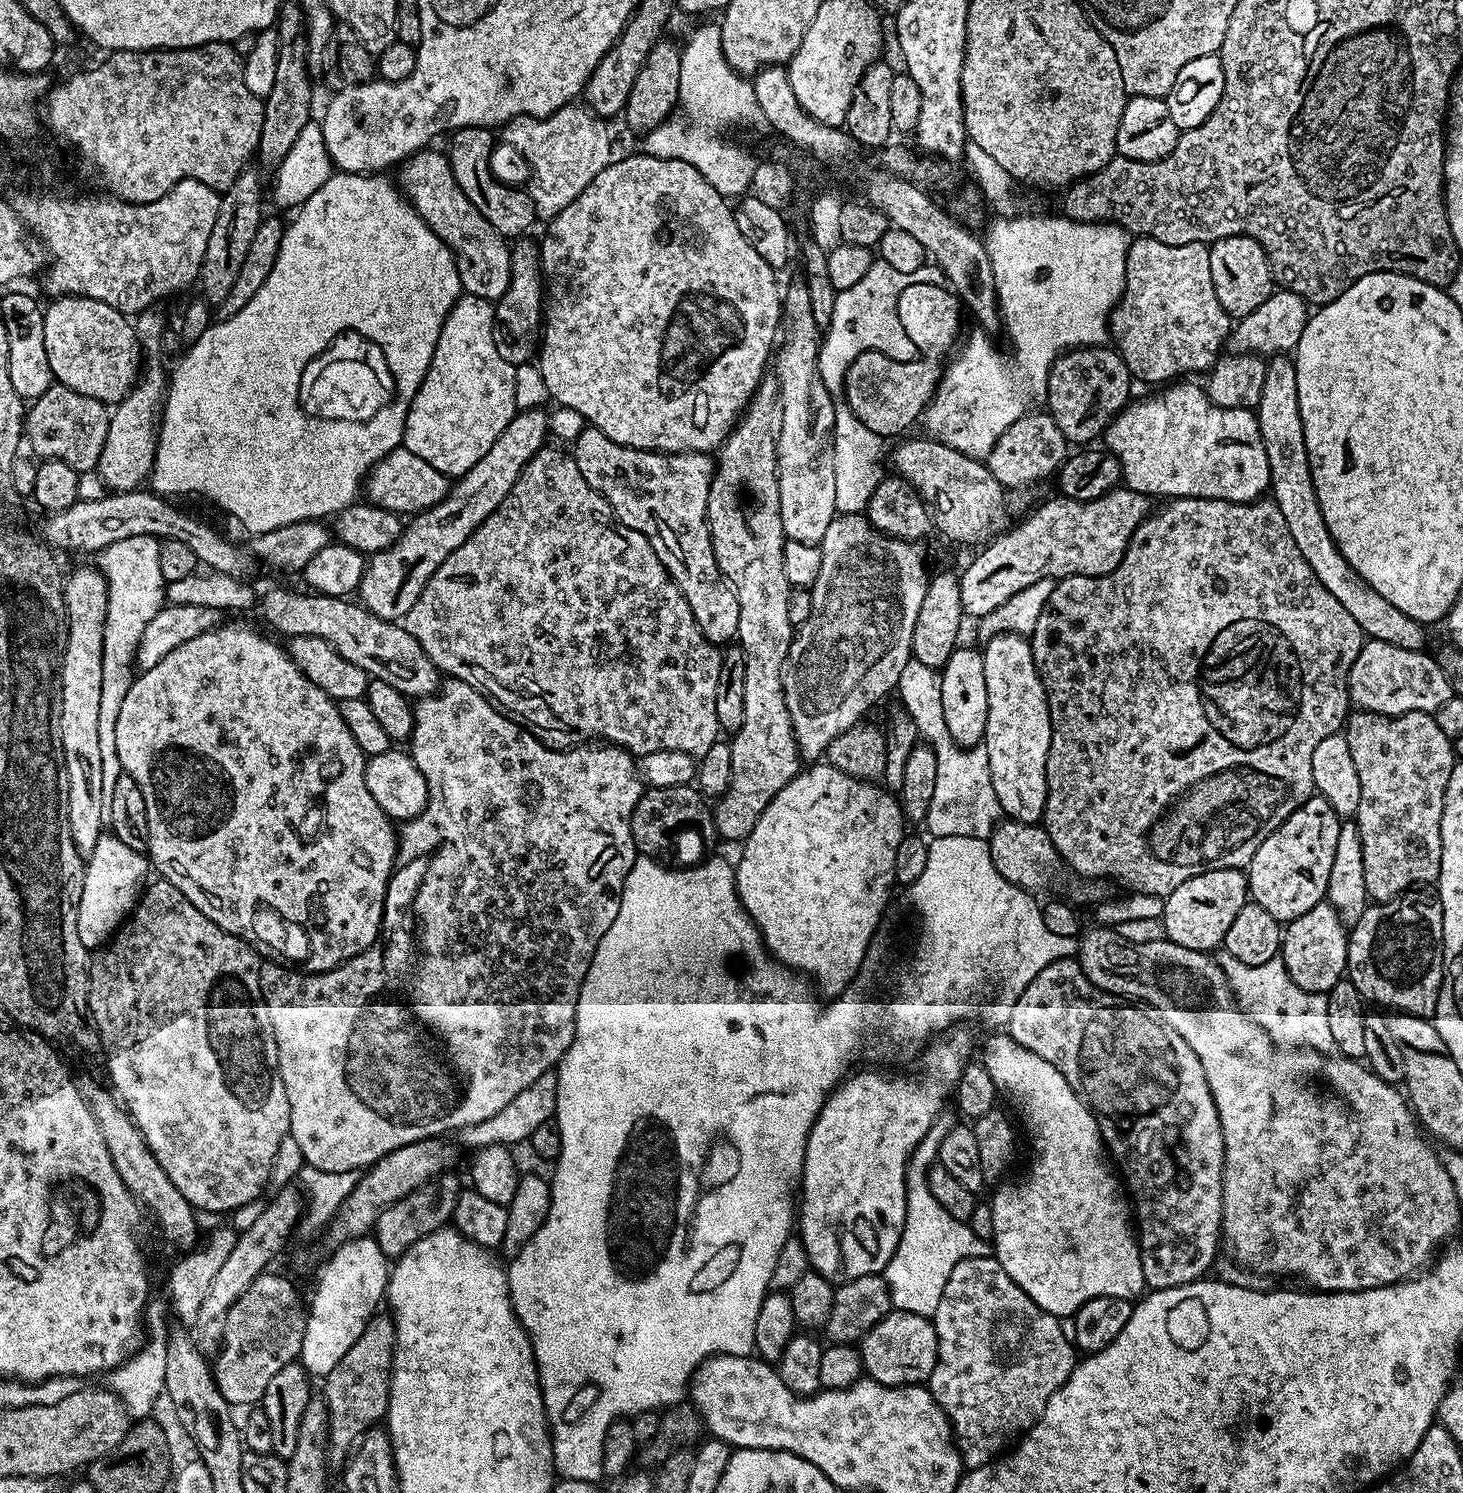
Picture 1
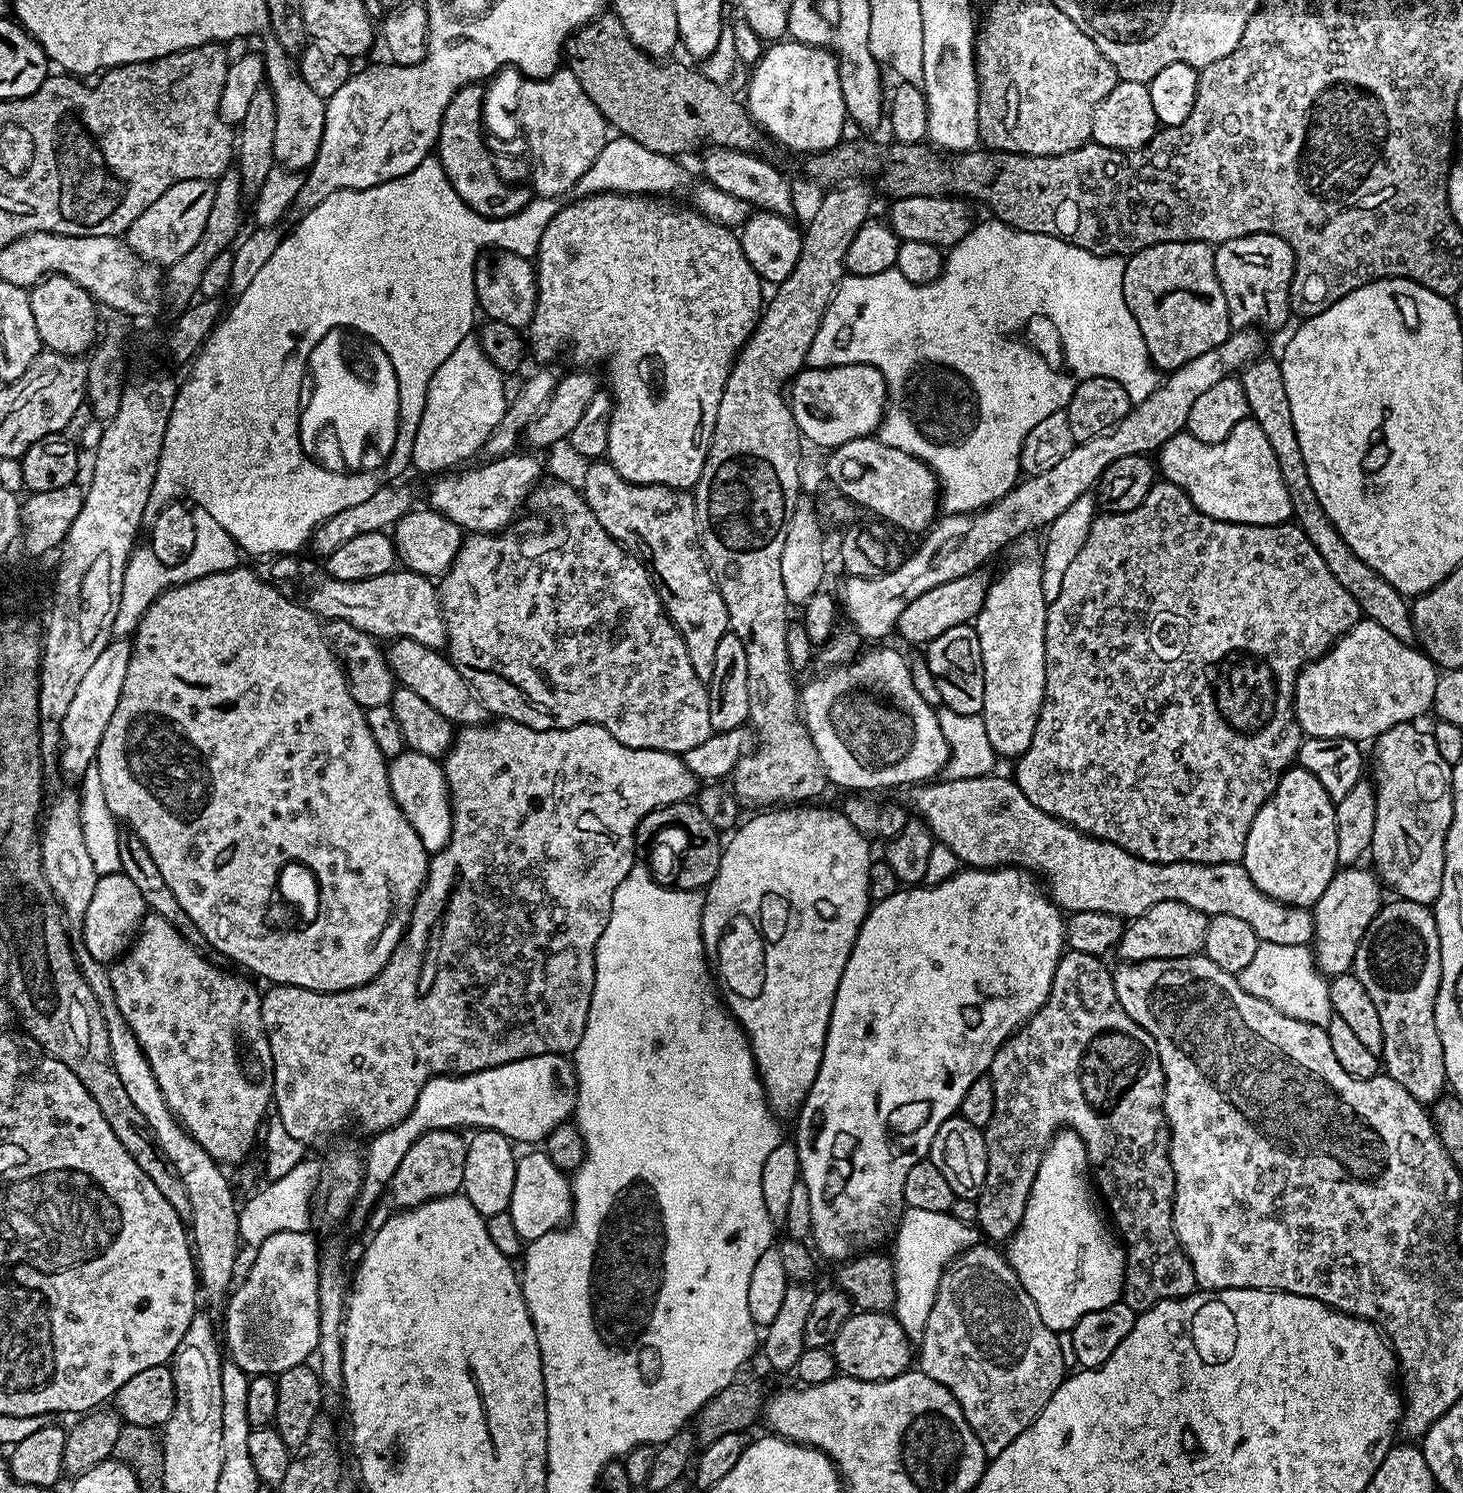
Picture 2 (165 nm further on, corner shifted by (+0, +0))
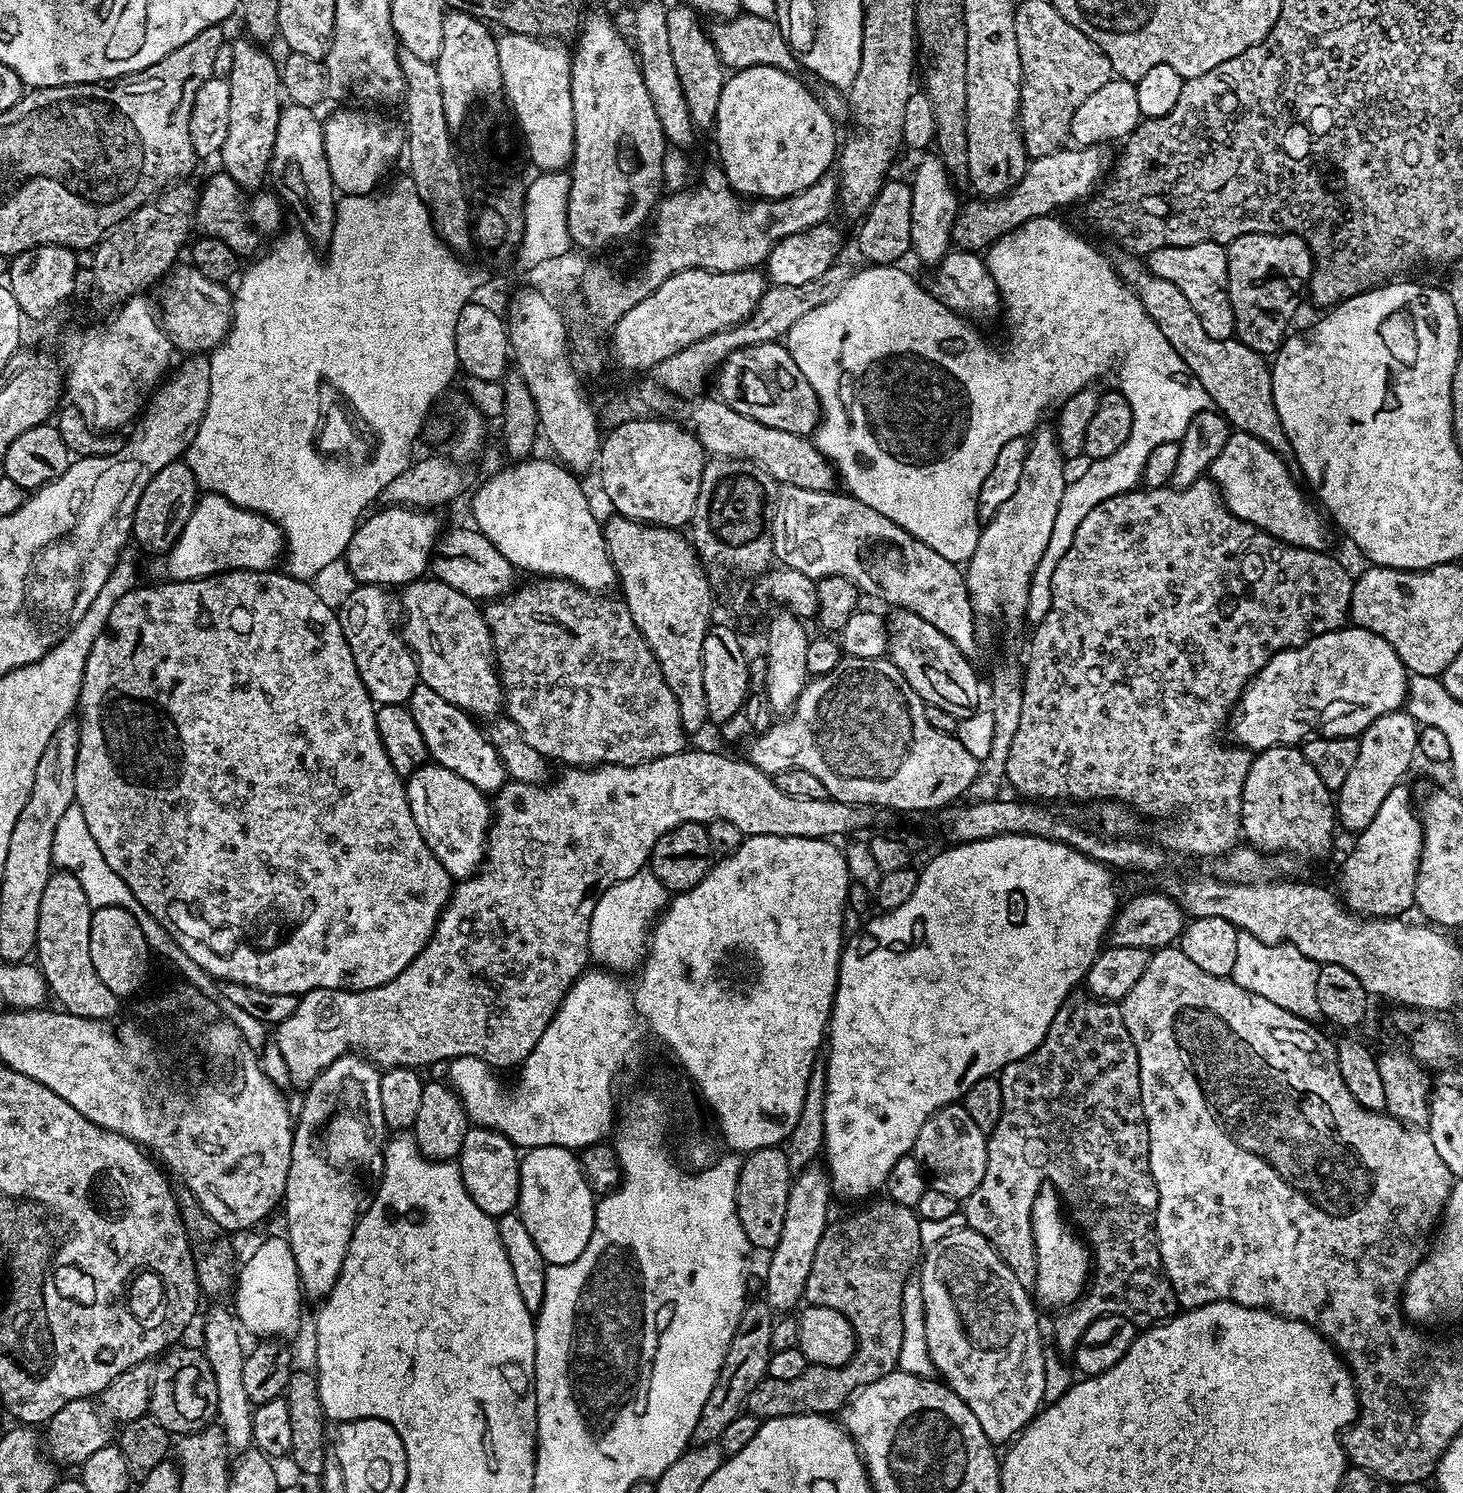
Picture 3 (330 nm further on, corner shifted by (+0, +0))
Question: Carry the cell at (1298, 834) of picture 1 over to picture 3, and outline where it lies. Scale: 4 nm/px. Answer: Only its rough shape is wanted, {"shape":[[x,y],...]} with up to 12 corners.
{"shape":[[1299,747],[1253,755],[1241,833],[1322,858],[1333,793]]}

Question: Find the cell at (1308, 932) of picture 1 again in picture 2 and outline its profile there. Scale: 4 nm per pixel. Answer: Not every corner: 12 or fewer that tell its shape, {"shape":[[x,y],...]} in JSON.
{"shape":[[1344,866],[1311,909],[1316,967],[1352,972],[1382,881]]}

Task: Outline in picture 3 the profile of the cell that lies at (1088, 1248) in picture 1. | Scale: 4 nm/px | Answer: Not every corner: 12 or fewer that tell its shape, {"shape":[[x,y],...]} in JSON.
{"shape":[[1047,1182],[1034,1200],[1035,1295],[1075,1304],[1090,1249]]}

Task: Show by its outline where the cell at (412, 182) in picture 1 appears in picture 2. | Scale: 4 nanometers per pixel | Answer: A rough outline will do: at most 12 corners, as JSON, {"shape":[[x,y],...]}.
{"shape":[[488,250],[474,270],[489,321],[527,329],[536,309],[529,257]]}

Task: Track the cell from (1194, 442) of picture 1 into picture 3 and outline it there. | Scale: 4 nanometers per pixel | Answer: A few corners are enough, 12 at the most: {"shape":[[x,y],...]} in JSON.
{"shape":[[1233,431],[1210,479],[1235,516],[1319,552],[1312,512],[1282,457]]}

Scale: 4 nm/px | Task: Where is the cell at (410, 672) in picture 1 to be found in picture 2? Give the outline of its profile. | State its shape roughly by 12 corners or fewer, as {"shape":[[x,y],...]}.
{"shape":[[393,640],[392,675],[442,718],[485,723],[484,704],[447,655]]}

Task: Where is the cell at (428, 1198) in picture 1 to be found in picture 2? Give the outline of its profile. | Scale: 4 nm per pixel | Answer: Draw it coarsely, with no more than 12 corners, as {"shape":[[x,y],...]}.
{"shape":[[423,1132],[392,1172],[390,1200],[416,1208],[463,1189],[468,1140]]}

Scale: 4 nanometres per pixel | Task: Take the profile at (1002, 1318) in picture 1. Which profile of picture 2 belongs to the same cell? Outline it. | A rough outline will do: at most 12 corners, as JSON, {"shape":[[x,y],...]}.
{"shape":[[1007,1259],[945,1266],[918,1368],[985,1457],[1066,1379]]}

